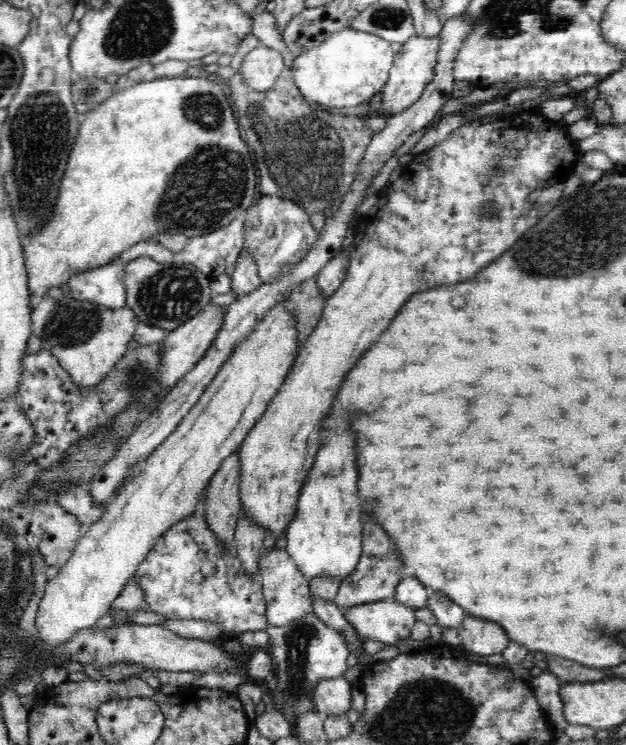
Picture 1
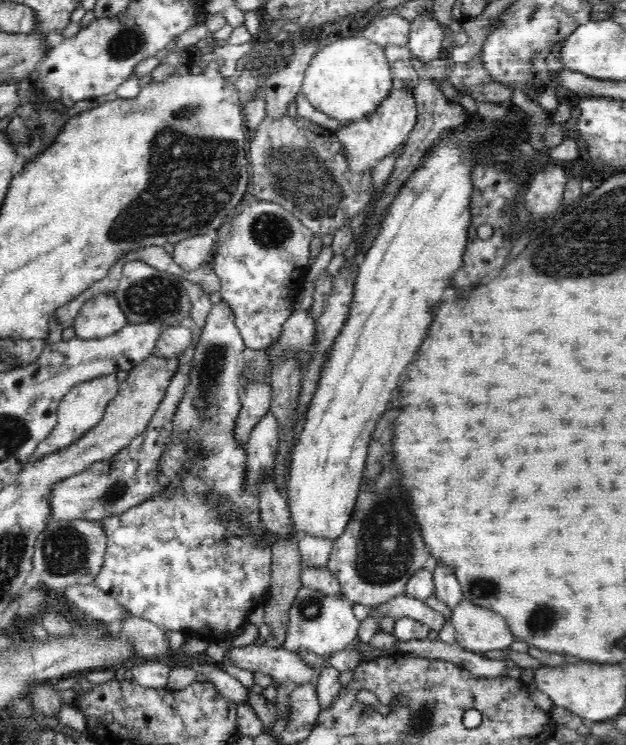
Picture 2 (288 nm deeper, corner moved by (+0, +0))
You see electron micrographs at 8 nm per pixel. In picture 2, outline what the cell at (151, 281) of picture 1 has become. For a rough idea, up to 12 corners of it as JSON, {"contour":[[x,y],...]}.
{"contour":[[128,262],[116,302],[130,324],[190,324],[178,276]]}

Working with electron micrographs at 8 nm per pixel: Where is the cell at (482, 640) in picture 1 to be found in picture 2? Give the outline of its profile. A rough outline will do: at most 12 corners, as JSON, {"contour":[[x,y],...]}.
{"contour":[[466,598],[448,622],[476,654],[516,640],[500,614]]}

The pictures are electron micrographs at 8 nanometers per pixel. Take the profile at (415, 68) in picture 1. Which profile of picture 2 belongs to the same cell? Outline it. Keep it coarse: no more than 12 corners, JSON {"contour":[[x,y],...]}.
{"contour":[[406,90],[334,134],[348,170],[364,174],[396,154],[418,122]]}

